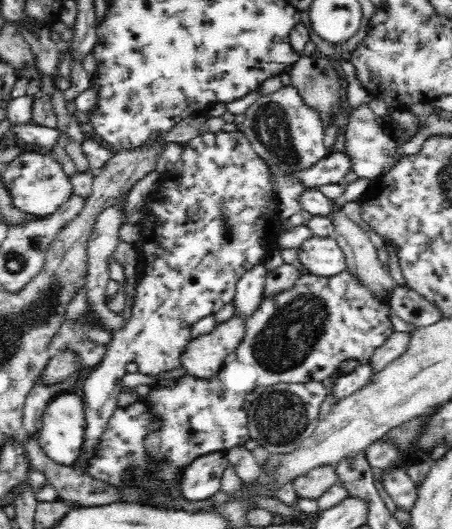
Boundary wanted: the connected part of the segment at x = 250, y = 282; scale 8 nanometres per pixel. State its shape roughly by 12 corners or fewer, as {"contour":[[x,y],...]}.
{"contour":[[258,261],[239,279],[235,315],[254,313],[261,305],[268,275]]}

